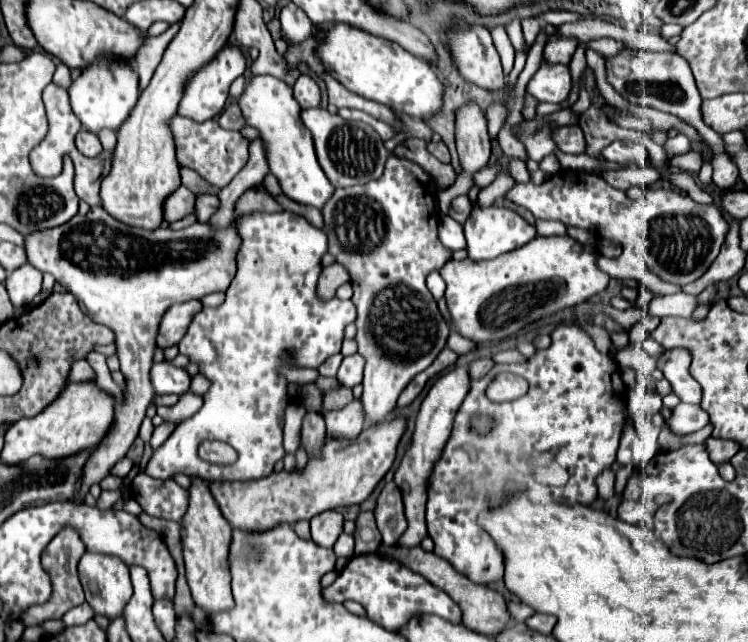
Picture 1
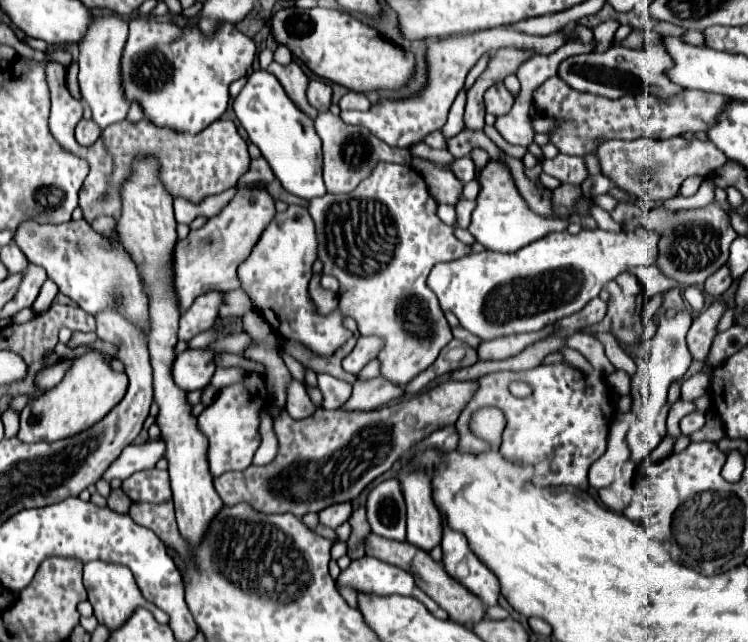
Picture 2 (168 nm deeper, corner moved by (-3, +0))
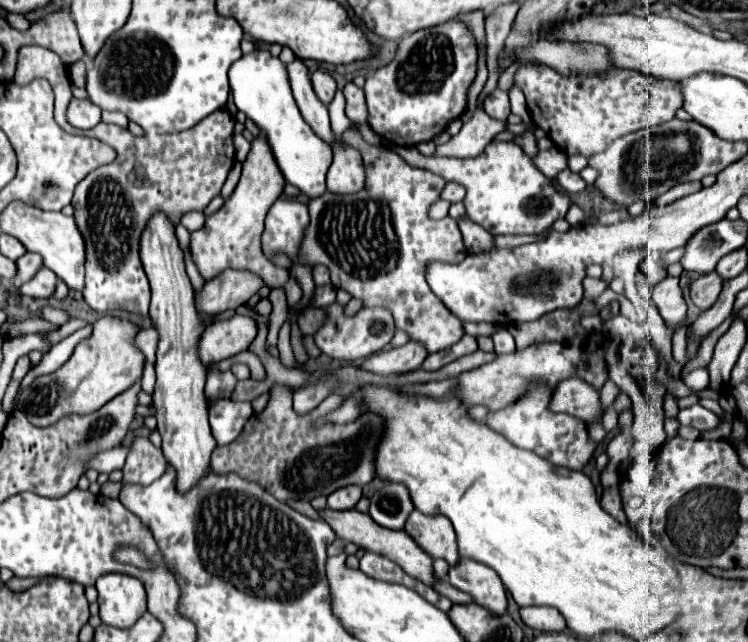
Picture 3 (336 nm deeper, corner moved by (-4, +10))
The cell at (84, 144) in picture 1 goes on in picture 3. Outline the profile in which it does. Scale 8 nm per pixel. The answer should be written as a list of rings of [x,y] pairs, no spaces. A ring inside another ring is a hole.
[[[72,100],[68,106],[68,122],[76,128],[88,130],[100,122],[100,108],[90,100]]]

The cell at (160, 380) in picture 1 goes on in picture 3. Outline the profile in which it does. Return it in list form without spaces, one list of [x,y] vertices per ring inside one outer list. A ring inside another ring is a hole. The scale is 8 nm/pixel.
[[[236,314],[228,320],[214,322],[198,340],[198,358],[204,366],[232,358],[250,348],[256,332],[258,328],[252,316]]]

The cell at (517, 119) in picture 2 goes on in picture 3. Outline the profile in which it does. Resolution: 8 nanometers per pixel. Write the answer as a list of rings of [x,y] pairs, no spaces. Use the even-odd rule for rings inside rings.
[[[494,140],[476,158],[428,158],[418,152],[416,146],[396,148],[396,152],[410,164],[428,168],[448,182],[460,182],[466,188],[464,206],[468,218],[496,234],[544,234],[554,220],[564,218],[570,208],[570,198],[562,194],[552,180],[548,180],[532,162],[530,156],[514,142]]]

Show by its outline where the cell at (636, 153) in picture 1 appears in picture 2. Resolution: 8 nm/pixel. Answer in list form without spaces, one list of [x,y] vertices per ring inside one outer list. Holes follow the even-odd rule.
[[[683,136],[671,140],[607,140],[597,148],[597,160],[601,174],[607,176],[613,186],[625,190],[631,196],[637,196],[643,202],[661,202],[677,196],[681,182],[689,176],[711,176],[717,168],[729,162],[729,158],[715,148],[711,142],[703,140],[685,140]]]

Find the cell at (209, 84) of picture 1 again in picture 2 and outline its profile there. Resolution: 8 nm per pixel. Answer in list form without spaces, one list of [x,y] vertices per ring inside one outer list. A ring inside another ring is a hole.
[[[137,18],[137,20],[131,20],[129,22],[129,38],[127,38],[127,44],[123,48],[123,58],[121,58],[121,68],[123,68],[123,90],[127,94],[127,102],[137,102],[143,110],[143,116],[155,124],[155,126],[167,126],[175,132],[189,132],[189,134],[199,134],[201,130],[205,130],[211,122],[219,120],[223,116],[223,112],[227,110],[227,104],[229,104],[229,84],[233,80],[239,80],[247,74],[247,68],[253,64],[253,56],[255,56],[255,44],[249,36],[245,36],[243,32],[239,32],[235,28],[235,24],[225,24],[219,26],[219,30],[215,30],[215,34],[203,34],[201,30],[195,30],[193,24],[189,26],[179,26],[175,22],[159,22],[155,18]]]

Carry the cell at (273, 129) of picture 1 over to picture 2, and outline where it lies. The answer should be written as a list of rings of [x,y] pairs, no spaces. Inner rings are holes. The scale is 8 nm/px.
[[[255,70],[247,76],[245,86],[233,102],[233,110],[241,126],[247,130],[249,140],[261,150],[263,158],[269,162],[273,174],[281,186],[305,200],[323,196],[323,152],[321,138],[315,134],[313,120],[307,118],[285,94],[279,80],[267,70]]]

